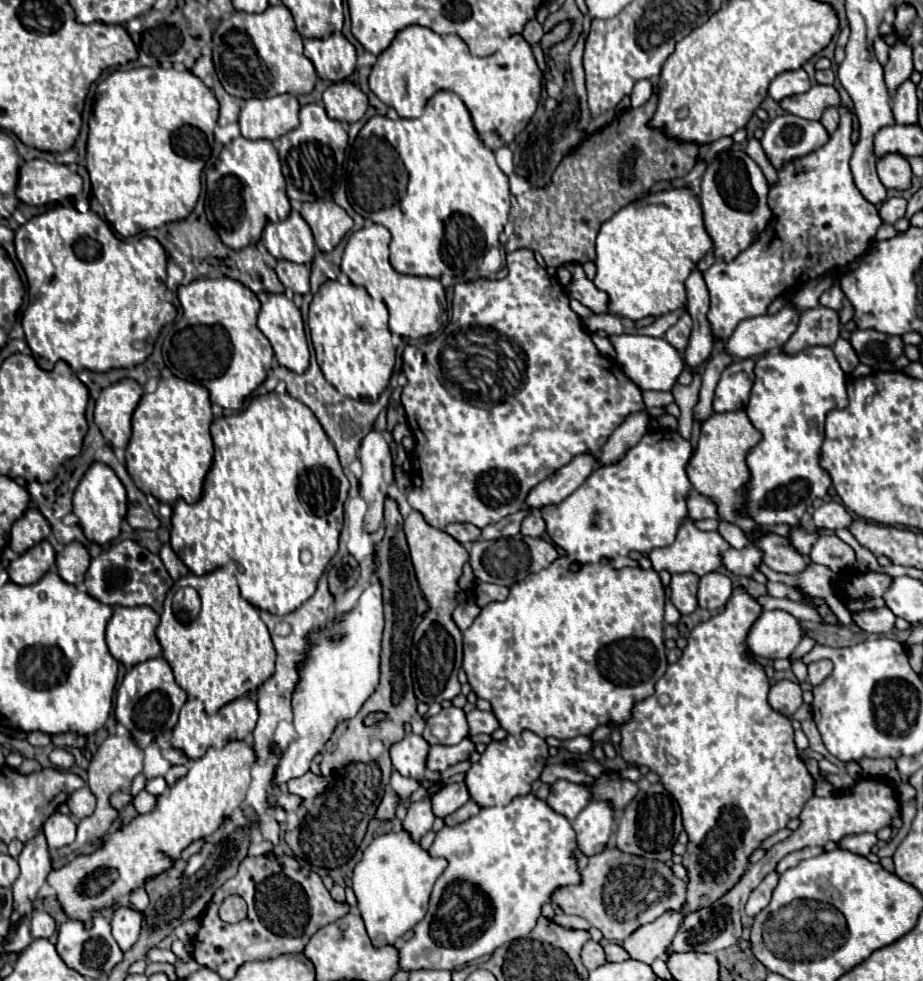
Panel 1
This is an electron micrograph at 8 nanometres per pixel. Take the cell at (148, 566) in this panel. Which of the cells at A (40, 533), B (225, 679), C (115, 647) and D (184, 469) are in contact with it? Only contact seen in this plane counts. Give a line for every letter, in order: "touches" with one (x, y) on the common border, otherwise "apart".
A: apart
B: touches (165, 596)
C: touches (137, 605)
D: apart

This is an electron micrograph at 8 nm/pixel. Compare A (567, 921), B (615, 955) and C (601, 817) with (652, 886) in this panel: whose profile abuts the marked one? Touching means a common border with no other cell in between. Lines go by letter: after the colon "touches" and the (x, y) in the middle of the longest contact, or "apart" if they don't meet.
A: touches (579, 916)
B: touches (615, 942)
C: touches (601, 851)

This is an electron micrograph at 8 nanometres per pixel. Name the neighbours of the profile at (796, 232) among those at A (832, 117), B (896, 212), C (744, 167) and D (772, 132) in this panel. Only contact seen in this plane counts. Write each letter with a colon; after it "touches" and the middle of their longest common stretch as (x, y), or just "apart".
A: touches (838, 120)
B: touches (879, 215)
C: touches (758, 234)
D: touches (804, 155)

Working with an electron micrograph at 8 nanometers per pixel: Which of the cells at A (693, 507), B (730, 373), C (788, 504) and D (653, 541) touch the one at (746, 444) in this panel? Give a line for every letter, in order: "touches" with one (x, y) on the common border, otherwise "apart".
A: touches (709, 499)
B: touches (733, 410)
C: touches (749, 469)
D: touches (686, 473)

